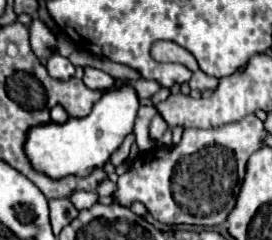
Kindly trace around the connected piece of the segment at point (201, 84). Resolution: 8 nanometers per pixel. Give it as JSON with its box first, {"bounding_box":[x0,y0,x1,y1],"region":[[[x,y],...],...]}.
{"bounding_box":[189,70,217,92],"region":[[[197,70],[197,72],[193,74],[193,78],[189,80],[189,86],[191,86],[193,90],[199,90],[199,92],[215,90],[215,86],[217,86],[217,78],[211,78],[211,76],[203,74],[201,70]]]}

